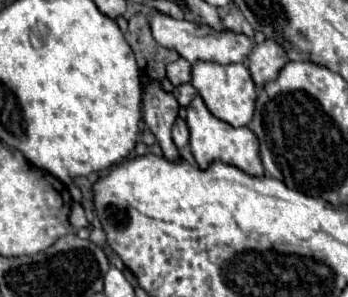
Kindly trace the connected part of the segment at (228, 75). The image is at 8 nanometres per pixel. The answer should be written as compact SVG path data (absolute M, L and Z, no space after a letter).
M198 61L192 65L192 85L208 105L214 117L230 123L232 127L246 127L254 115L254 103L256 103L256 87L250 79L250 71L242 63L208 63Z

